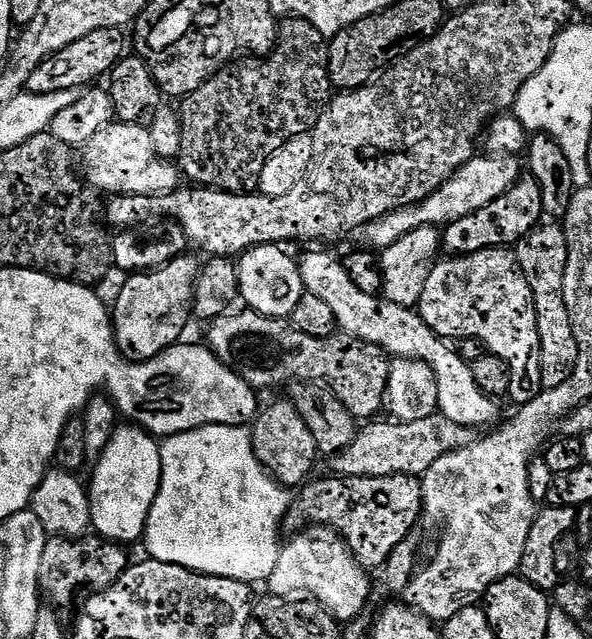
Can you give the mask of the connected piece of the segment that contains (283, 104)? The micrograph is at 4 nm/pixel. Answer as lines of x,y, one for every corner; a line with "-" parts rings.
297,18
283,19
278,29
277,45
269,56
265,58
242,58
237,62
227,64
226,67
219,70
208,82
204,82
204,86
200,86
191,96
187,96
181,101
182,141
180,142
180,150
176,159
177,167
185,179
186,176
190,179
187,181
193,182
198,186
209,186
224,192
236,192
239,194
257,193
260,170
264,170
266,159
272,154
276,154
276,150
280,150
280,146
284,146
284,142
288,142
292,137
307,135
314,125
317,124
319,118
322,117
322,113
326,111
326,106
330,103
331,99
330,45
327,37
322,36
320,30
316,30
316,26
312,26
307,20
299,20

